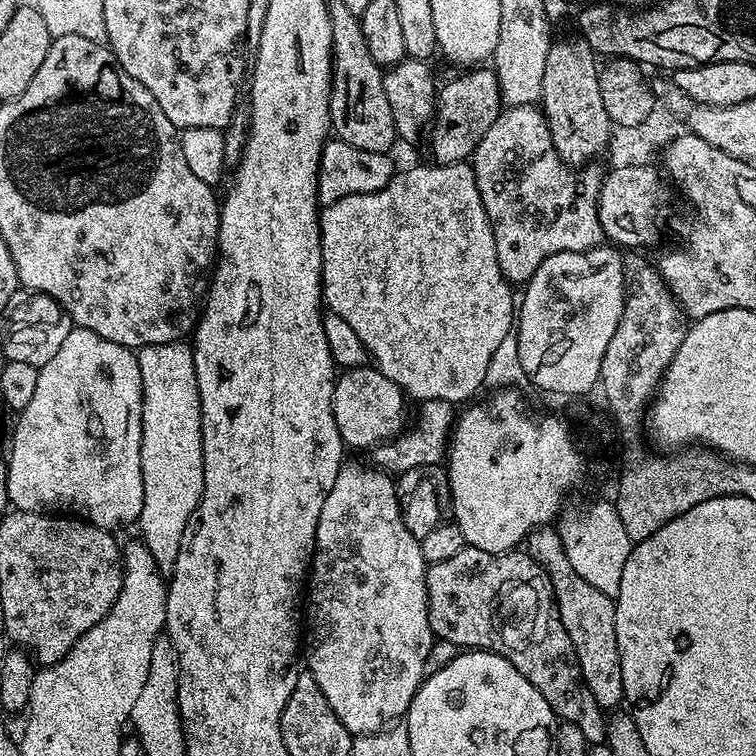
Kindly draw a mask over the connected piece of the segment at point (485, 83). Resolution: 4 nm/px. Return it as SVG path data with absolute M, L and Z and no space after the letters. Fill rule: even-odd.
M476 66L465 76L456 76L438 92L438 107L432 130L432 156L437 165L465 163L475 152L478 142L490 130L502 111L499 78L488 66Z

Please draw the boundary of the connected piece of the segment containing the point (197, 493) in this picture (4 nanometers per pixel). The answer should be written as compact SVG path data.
M187 343L155 344L139 349L136 361L142 374L142 486L144 501L138 521L139 535L144 545L154 554L160 571L170 574L178 562L182 534L200 504L204 489L204 443L200 417L200 391L194 370L194 358Z

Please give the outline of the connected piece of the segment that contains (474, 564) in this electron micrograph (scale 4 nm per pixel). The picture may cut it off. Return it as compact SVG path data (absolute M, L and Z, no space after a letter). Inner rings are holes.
M465 546L458 550L458 554L454 554L454 558L427 565L424 577L428 595L428 617L432 635L437 641L445 640L455 644L460 650L483 650L505 656L514 670L518 670L518 674L529 680L538 694L542 694L542 698L550 702L553 712L561 721L574 722L574 726L578 726L578 730L586 734L589 745L605 743L604 735L608 729L605 709L594 702L594 694L590 694L590 686L586 686L582 678L570 634L566 634L566 626L562 626L562 618L558 614L550 578L527 551L487 552Z

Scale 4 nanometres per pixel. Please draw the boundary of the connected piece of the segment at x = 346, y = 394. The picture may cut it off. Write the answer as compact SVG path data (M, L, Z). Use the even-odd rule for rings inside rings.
M374 366L350 368L341 371L336 378L336 389L332 399L334 422L338 422L338 434L342 434L349 449L366 448L372 450L383 441L399 436L406 428L404 419L408 416L409 401L404 391L386 374Z

